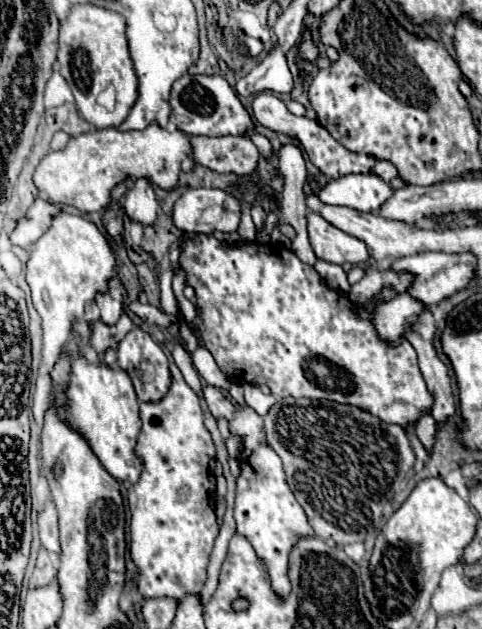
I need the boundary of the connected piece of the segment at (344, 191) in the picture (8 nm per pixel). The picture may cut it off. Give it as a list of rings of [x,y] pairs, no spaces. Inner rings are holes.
[[[375,173],[343,175],[329,179],[329,183],[317,193],[327,205],[345,205],[361,213],[375,213],[393,195],[393,187]]]

